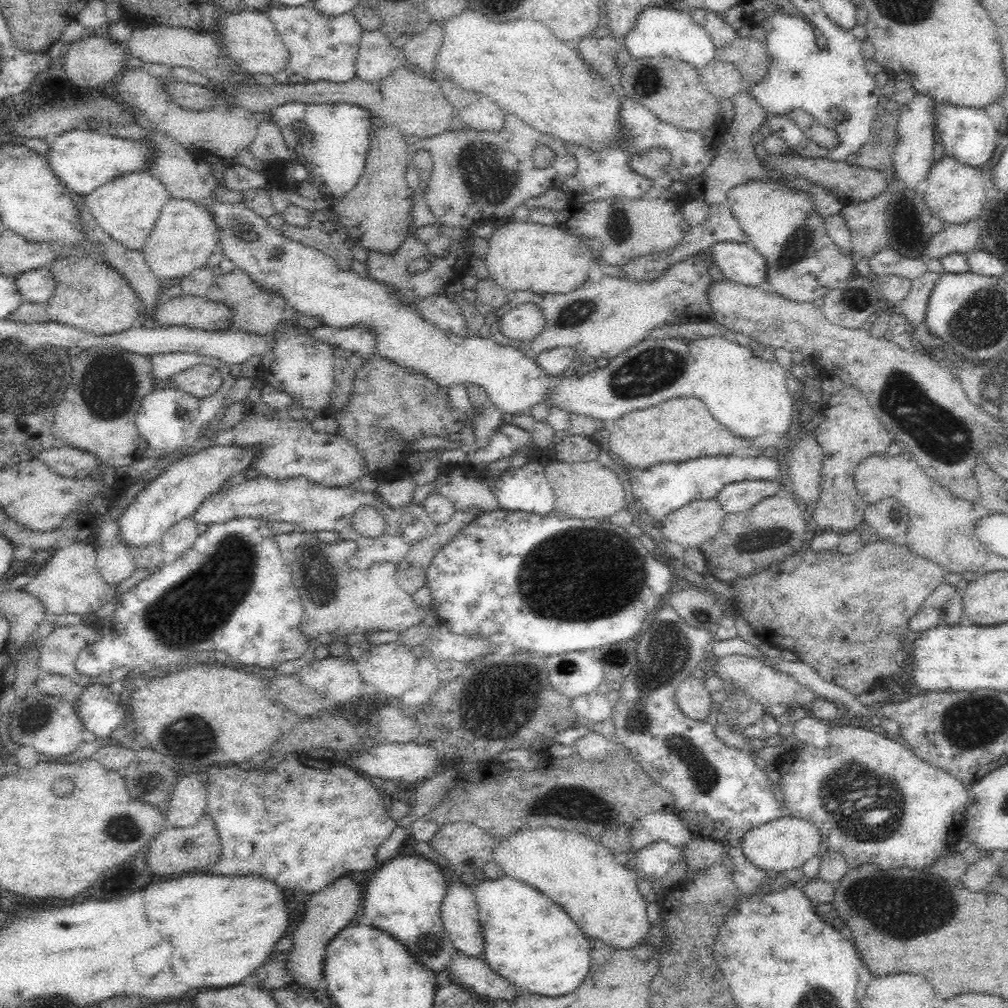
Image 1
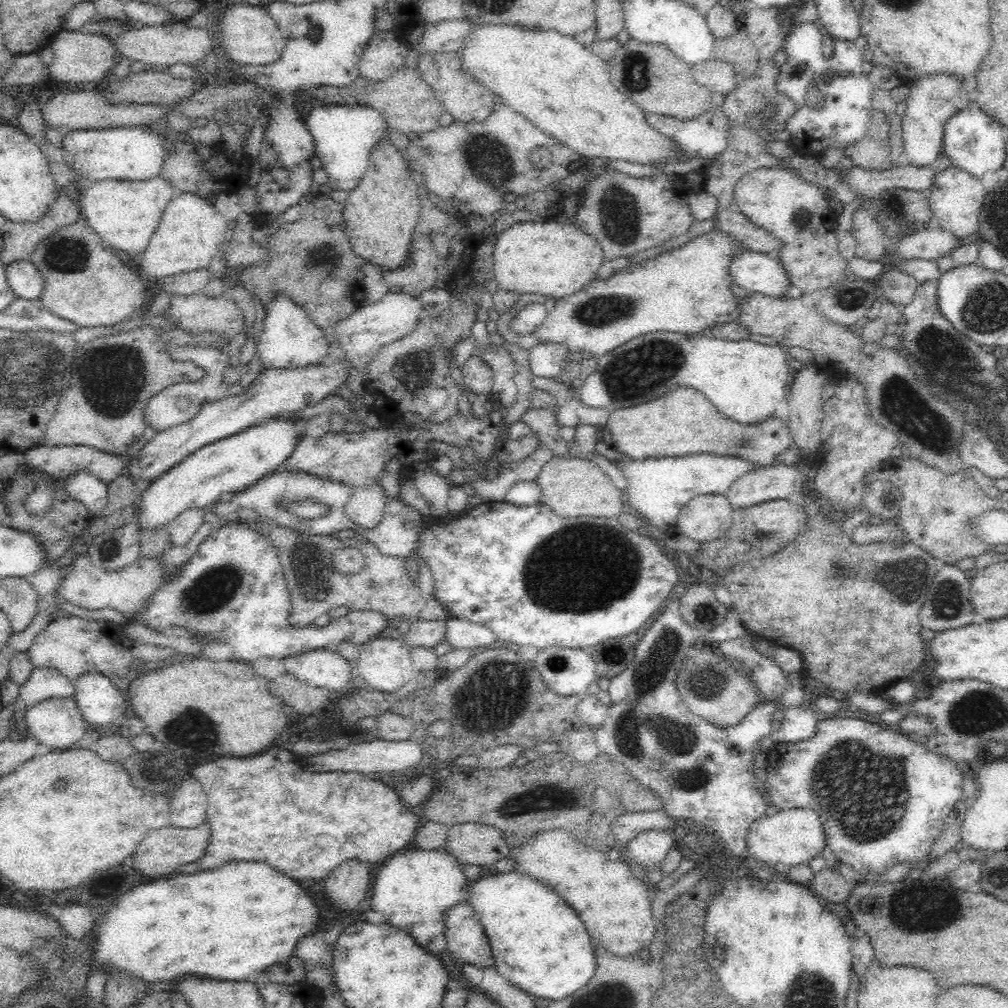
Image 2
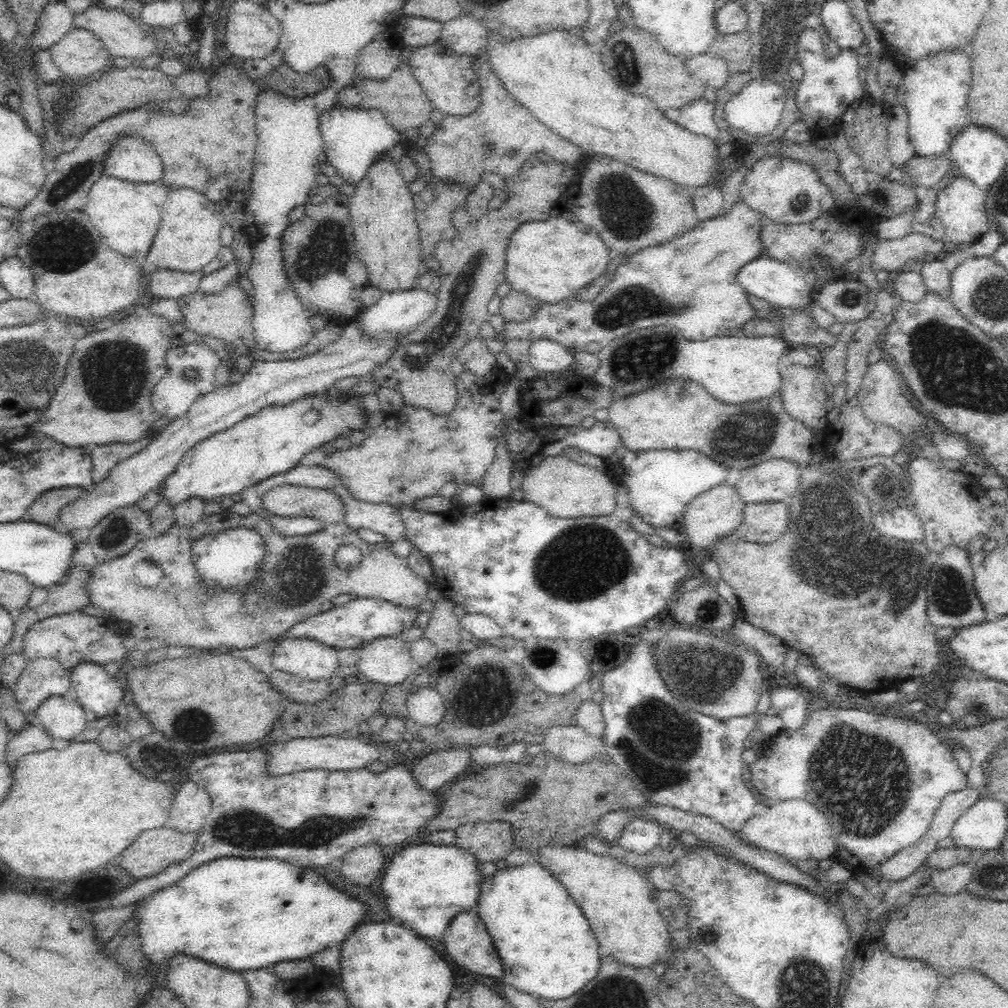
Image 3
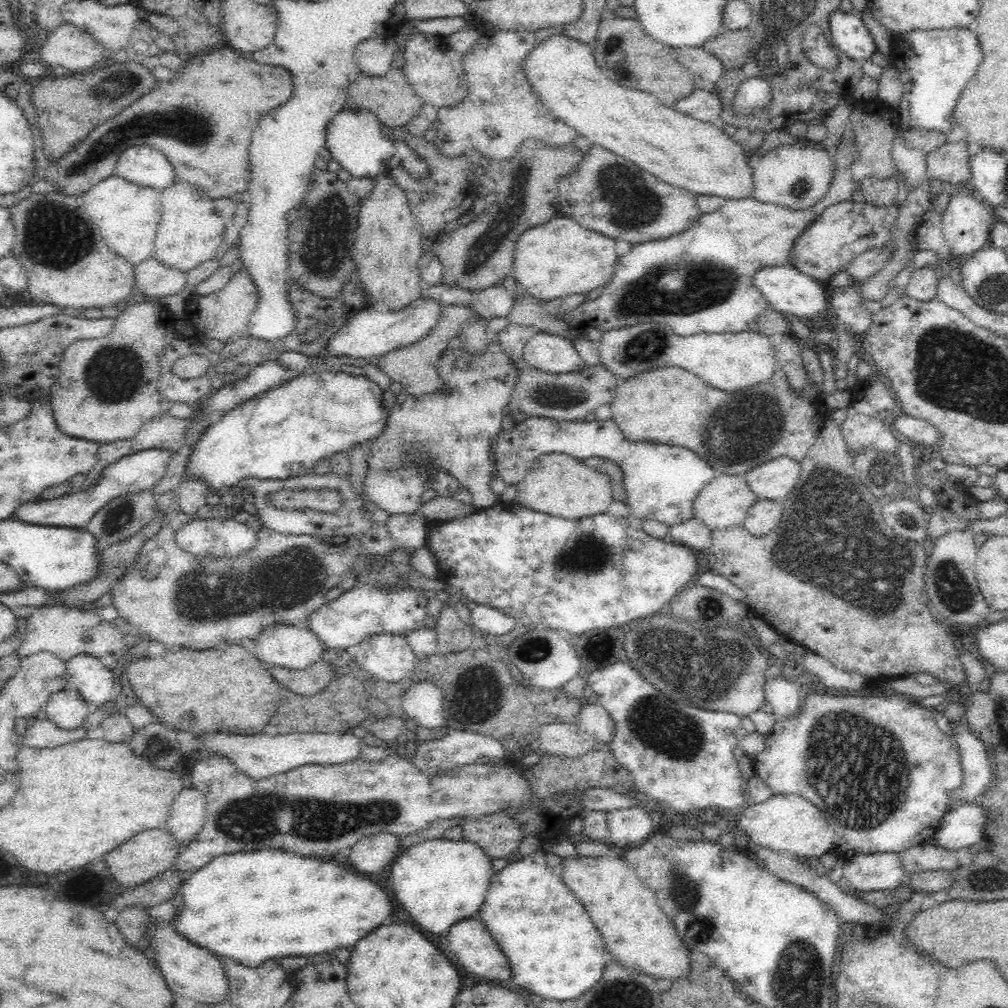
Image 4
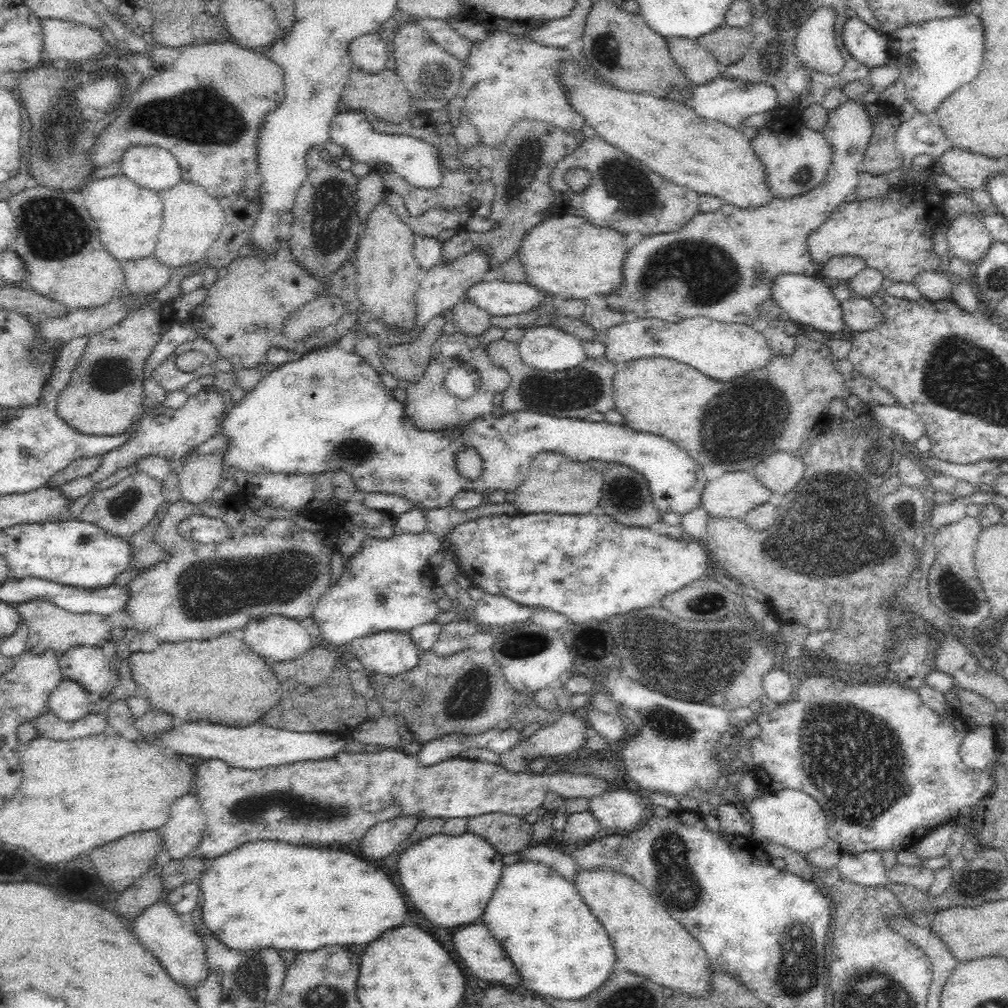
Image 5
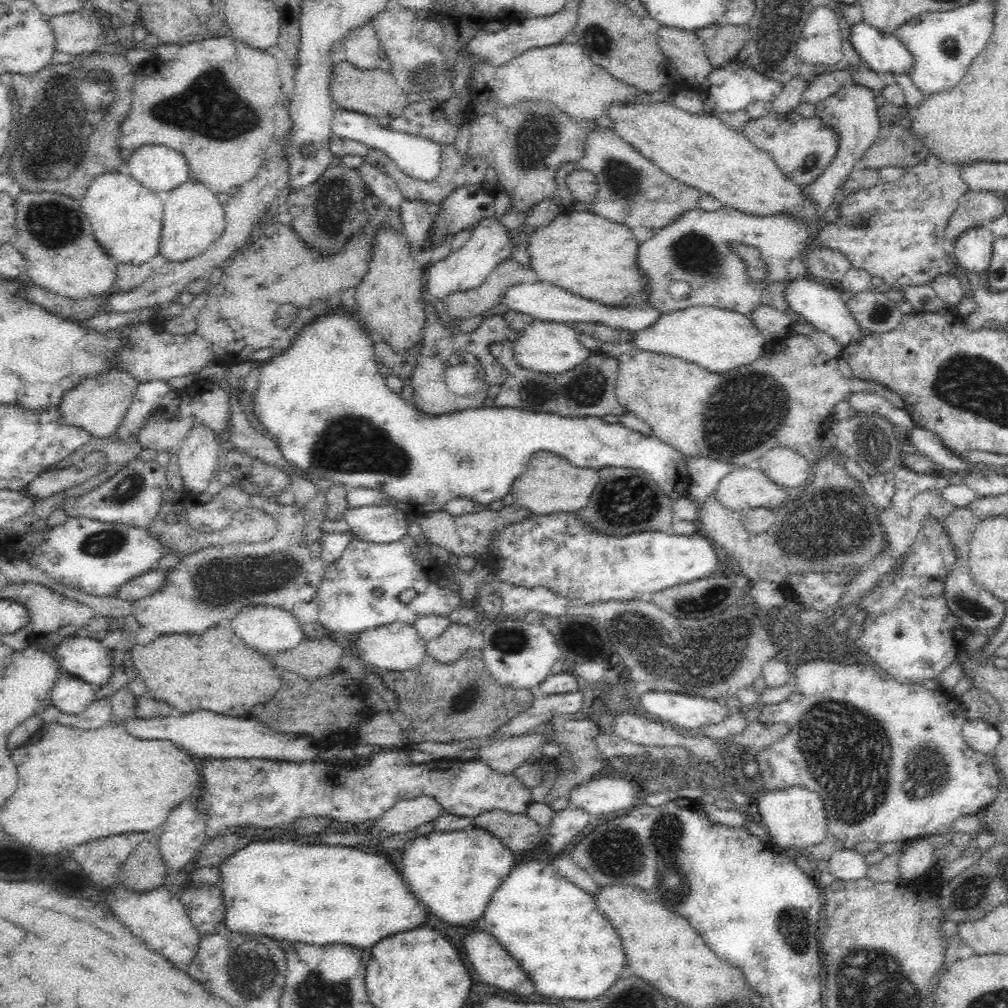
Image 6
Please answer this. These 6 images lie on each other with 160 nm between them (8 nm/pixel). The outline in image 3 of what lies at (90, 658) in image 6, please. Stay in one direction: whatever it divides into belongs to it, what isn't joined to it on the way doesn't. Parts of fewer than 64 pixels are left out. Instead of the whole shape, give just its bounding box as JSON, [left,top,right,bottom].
[70,661,125,719]

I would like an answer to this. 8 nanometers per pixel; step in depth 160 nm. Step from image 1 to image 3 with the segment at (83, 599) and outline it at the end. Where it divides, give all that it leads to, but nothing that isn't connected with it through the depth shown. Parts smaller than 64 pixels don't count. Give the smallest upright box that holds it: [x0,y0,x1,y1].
[86,510,431,650]

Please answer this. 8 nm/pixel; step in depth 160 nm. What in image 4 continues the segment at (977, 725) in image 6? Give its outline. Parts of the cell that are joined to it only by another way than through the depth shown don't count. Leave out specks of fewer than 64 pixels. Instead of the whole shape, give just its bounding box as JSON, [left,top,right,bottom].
[946,722,993,813]

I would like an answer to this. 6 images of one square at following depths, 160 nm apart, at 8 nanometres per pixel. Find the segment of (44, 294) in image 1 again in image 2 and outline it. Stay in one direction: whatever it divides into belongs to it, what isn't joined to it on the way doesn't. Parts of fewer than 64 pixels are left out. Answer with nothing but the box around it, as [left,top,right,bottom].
[5,260,44,300]

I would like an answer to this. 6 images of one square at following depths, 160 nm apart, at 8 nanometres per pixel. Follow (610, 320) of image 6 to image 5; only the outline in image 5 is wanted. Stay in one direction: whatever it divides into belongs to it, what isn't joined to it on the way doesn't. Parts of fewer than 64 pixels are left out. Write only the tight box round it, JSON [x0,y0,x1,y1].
[464,278,546,316]

